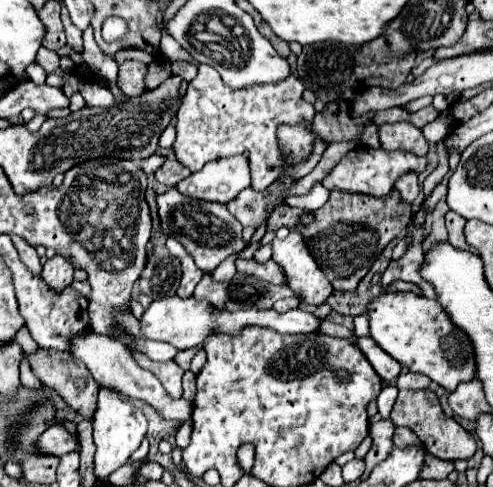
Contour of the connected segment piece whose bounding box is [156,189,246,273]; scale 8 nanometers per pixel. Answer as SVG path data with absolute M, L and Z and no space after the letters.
M170 189L166 193L156 195L156 205L160 229L166 235L172 235L176 241L180 241L184 249L194 257L194 263L206 273L214 271L218 263L224 261L228 255L240 253L246 247L246 243L242 241L242 225L230 215L226 205L198 201L182 195L178 189Z

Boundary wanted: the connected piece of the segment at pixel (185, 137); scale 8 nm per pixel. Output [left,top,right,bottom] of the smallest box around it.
[174,65,314,191]

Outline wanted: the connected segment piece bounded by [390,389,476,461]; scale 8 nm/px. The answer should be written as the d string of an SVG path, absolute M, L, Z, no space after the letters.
M420 389L420 391L400 391L398 399L394 403L392 409L392 423L396 427L404 425L408 429L412 429L418 439L426 445L426 449L438 457L438 459L448 459L448 461L456 461L456 459L470 459L476 451L476 441L474 437L460 425L456 423L452 417L446 417L438 397L434 391L430 389Z

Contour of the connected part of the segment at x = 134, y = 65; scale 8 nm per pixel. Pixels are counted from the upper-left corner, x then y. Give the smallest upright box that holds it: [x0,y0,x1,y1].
[118,61,146,97]

